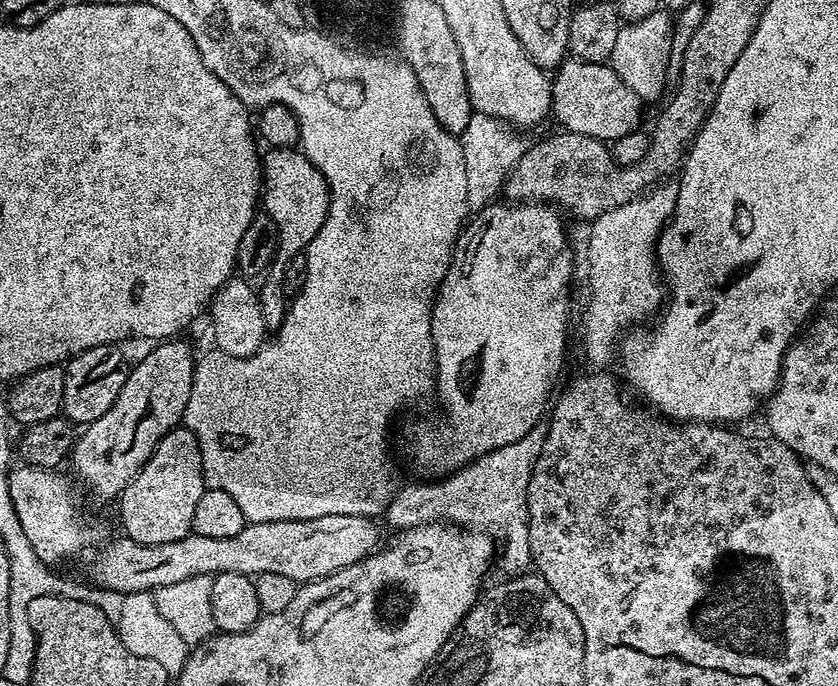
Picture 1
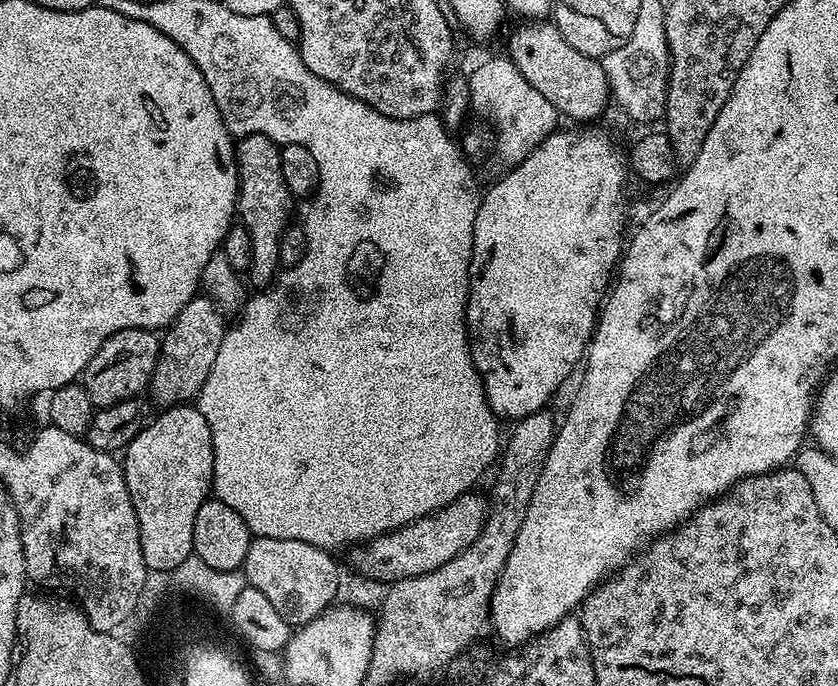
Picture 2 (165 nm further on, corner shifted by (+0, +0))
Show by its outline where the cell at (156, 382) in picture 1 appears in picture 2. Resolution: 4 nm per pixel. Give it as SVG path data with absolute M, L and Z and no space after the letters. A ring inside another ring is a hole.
M197 294L193 300L186 302L178 314L178 318L168 325L160 341L158 362L154 366L150 393L160 403L161 409L171 408L177 404L187 404L195 401L202 386L206 382L206 374L210 374L210 366L214 366L214 357L218 354L218 346L222 346L222 338L226 331L225 317L219 308L203 294Z

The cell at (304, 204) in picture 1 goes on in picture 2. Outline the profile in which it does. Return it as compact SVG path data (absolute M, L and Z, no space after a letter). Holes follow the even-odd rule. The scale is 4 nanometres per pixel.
M250 134L239 137L236 146L236 173L240 179L240 189L236 195L238 222L250 234L250 266L246 280L253 289L263 290L276 279L282 265L278 258L280 236L290 223L294 197L288 191L286 178L282 178L280 148L266 134Z

